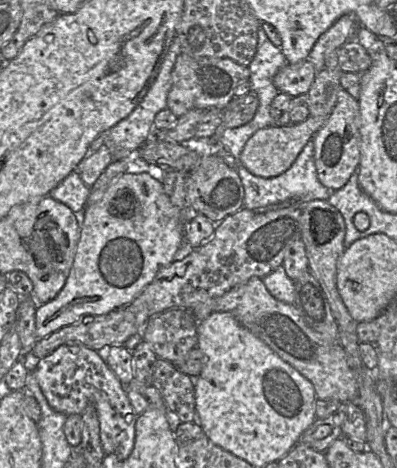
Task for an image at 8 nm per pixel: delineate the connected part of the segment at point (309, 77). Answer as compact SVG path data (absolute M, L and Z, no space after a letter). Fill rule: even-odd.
M303 60L295 64L286 64L274 76L273 84L279 93L291 97L307 94L315 77L315 68L311 61Z

